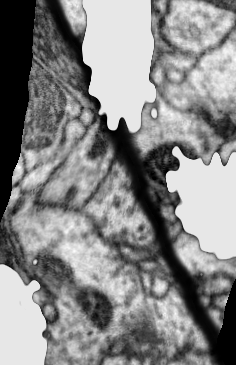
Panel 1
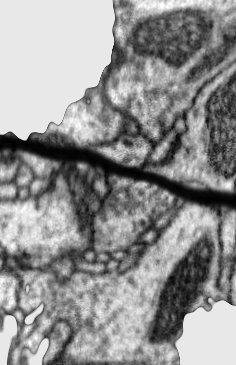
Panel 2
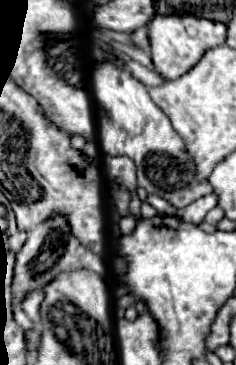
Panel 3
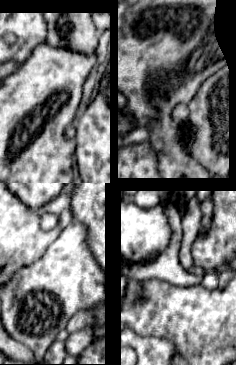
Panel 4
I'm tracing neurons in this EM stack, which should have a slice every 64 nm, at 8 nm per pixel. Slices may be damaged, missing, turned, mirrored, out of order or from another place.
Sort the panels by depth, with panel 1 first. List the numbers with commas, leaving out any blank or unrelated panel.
1, 4, 2, 3

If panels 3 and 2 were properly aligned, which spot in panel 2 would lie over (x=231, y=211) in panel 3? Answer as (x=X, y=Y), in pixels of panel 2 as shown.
(x=7, y=166)

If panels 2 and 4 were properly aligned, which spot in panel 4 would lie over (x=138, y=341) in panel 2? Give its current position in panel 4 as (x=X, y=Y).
(x=229, y=351)

